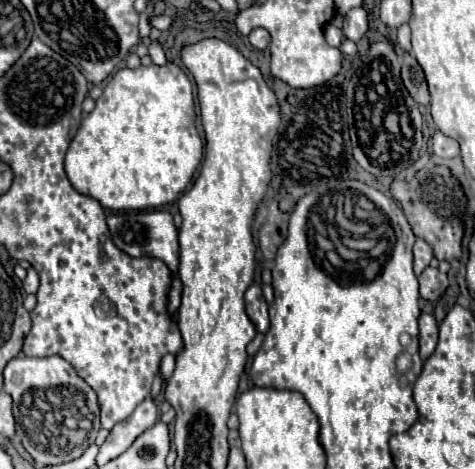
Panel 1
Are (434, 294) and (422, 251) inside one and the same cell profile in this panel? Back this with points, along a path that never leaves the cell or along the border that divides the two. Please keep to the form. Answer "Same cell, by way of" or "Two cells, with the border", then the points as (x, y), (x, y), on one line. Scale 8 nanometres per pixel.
Two cells, with the border (417, 277), (420, 276), (420, 274), (430, 265)

